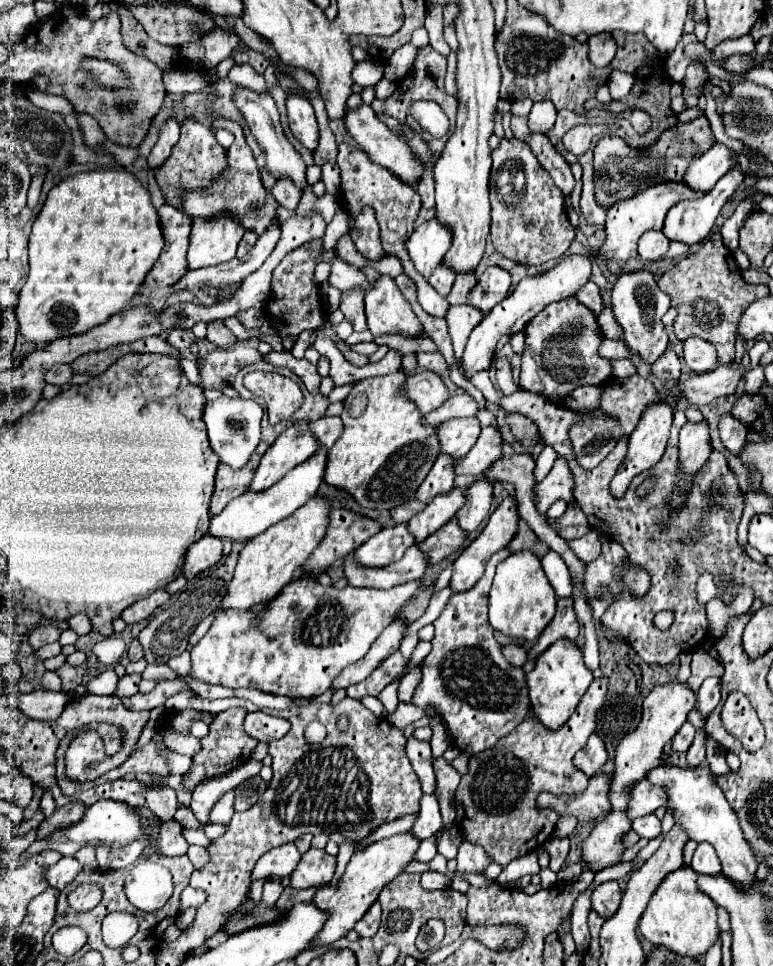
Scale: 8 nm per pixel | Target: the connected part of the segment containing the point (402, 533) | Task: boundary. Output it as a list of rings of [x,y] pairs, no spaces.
[[[396,524],[392,528],[382,528],[376,536],[368,538],[352,554],[356,562],[366,568],[382,568],[400,560],[406,548],[412,544],[414,540],[406,530],[406,524]]]

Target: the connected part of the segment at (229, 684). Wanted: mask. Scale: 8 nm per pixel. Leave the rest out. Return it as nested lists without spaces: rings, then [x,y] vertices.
[[[292,580],[282,588],[282,592],[270,602],[270,610],[260,618],[254,620],[248,616],[246,610],[224,610],[216,616],[210,630],[204,634],[204,638],[192,648],[192,672],[188,676],[178,676],[176,680],[162,680],[156,684],[156,688],[142,696],[130,696],[124,700],[124,704],[130,710],[152,710],[156,706],[164,706],[164,702],[182,692],[190,690],[188,680],[204,682],[204,684],[218,684],[226,688],[256,688],[270,694],[282,694],[290,696],[294,700],[300,698],[314,698],[324,694],[332,680],[348,666],[360,660],[374,640],[380,636],[380,632],[396,618],[396,612],[416,594],[420,588],[420,580],[400,584],[390,590],[370,590],[370,588],[354,588],[346,586],[344,590],[338,590],[334,586],[322,586],[316,580]]]

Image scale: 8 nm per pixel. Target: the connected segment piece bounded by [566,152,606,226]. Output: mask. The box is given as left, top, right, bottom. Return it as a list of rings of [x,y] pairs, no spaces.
[[[572,152],[566,156],[570,162],[580,162],[584,166],[582,174],[582,198],[580,198],[580,210],[588,224],[602,226],[606,220],[606,206],[598,204],[596,192],[594,192],[594,170],[592,170],[592,154],[588,152],[584,158],[574,156]]]

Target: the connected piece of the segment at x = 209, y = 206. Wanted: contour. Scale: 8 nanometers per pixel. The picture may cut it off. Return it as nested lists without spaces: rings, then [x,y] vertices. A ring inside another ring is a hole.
[[[216,118],[214,120],[214,129],[230,130],[236,140],[234,144],[226,150],[226,162],[228,166],[222,170],[222,174],[214,180],[214,184],[210,188],[202,188],[202,190],[182,190],[180,192],[180,200],[184,206],[184,212],[190,216],[202,216],[202,218],[210,218],[216,212],[232,212],[240,224],[244,224],[246,230],[264,230],[270,220],[276,220],[276,204],[274,204],[274,196],[262,188],[260,182],[260,172],[256,166],[256,160],[252,156],[252,150],[246,144],[246,138],[240,124],[226,120],[226,118]]]

